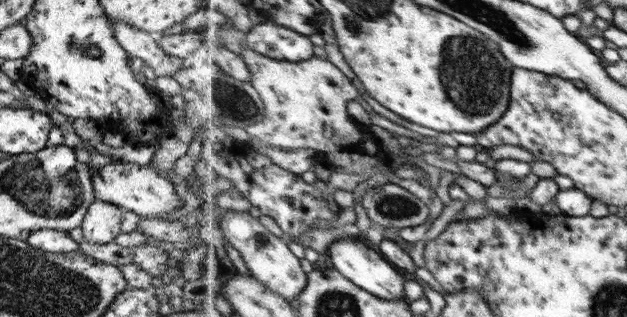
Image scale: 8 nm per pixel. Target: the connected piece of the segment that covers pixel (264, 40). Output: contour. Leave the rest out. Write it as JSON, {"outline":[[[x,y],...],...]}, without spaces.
{"outline":[[[266,21],[241,37],[244,46],[272,59],[301,62],[314,57],[310,37],[295,30]]]}

